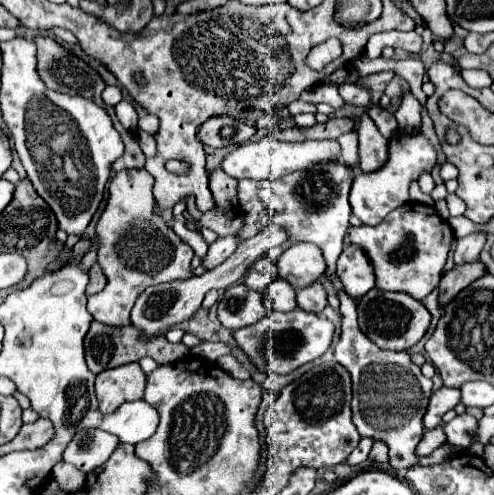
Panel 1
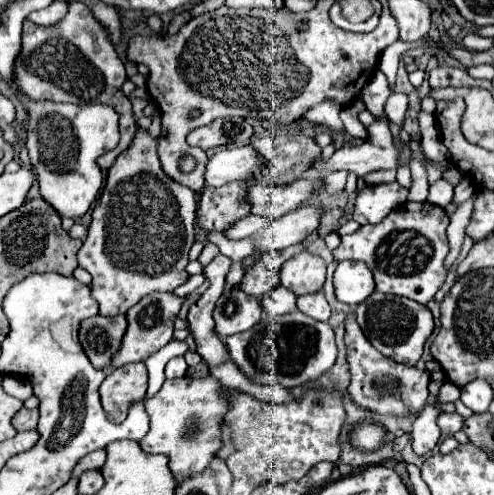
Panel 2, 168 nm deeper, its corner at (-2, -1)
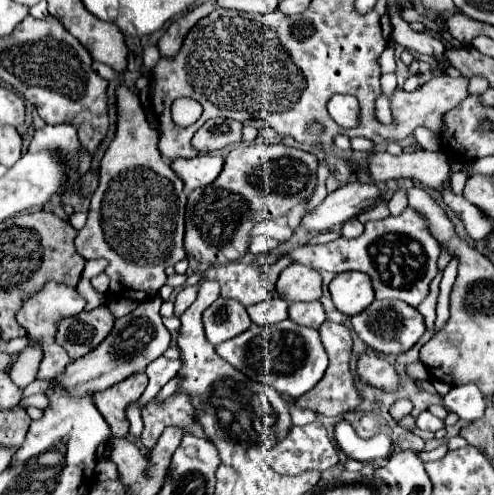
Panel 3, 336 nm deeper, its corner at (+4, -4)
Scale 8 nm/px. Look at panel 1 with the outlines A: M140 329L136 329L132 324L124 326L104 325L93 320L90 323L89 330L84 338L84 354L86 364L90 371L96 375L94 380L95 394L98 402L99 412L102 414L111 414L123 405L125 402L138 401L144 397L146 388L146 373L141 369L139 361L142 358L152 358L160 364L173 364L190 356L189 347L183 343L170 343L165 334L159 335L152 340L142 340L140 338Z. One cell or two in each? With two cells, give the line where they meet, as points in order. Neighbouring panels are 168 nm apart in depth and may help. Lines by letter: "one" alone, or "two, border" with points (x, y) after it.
A: two, border (138, 362), (132, 361), (112, 368), (106, 368), (96, 375)

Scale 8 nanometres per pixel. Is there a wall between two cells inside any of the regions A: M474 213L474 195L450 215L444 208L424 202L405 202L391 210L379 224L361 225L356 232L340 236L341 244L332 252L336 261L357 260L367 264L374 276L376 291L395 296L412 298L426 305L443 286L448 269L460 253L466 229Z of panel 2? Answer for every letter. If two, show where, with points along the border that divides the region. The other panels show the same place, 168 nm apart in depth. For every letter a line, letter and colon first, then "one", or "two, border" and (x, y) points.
A: two, border (450, 215), (447, 218), (445, 229), (449, 247), (445, 264), (448, 268)

